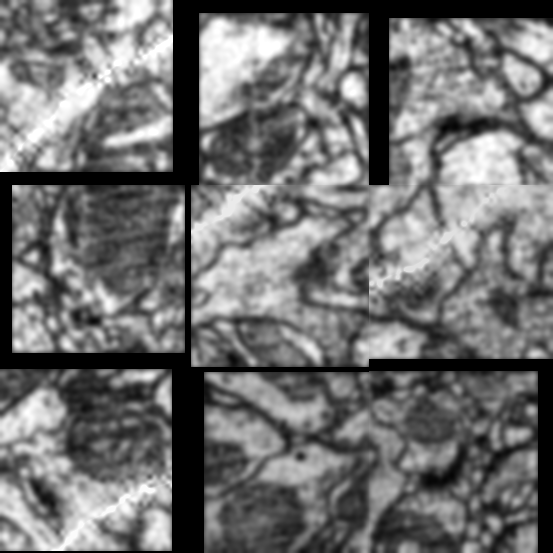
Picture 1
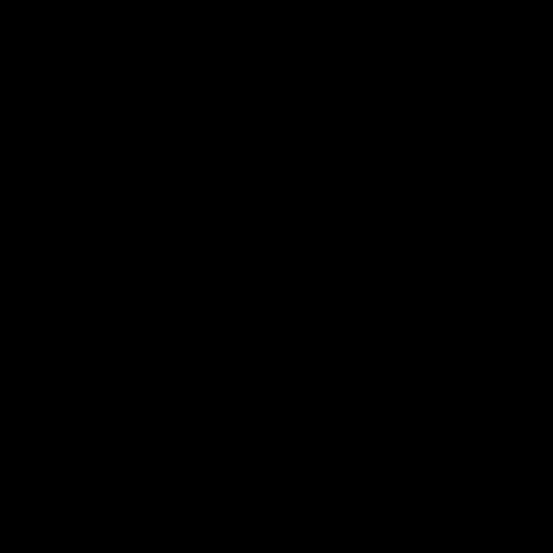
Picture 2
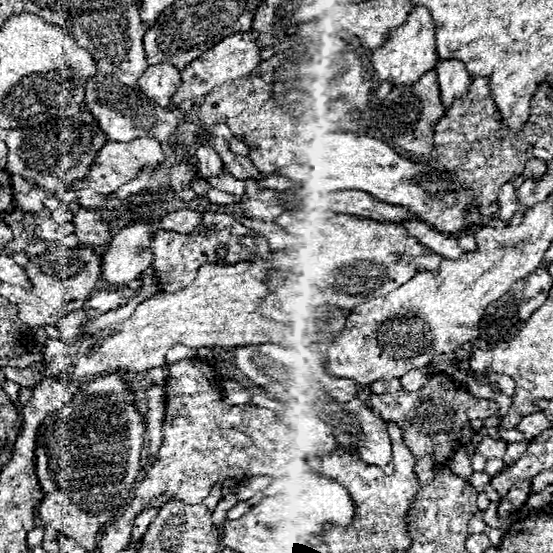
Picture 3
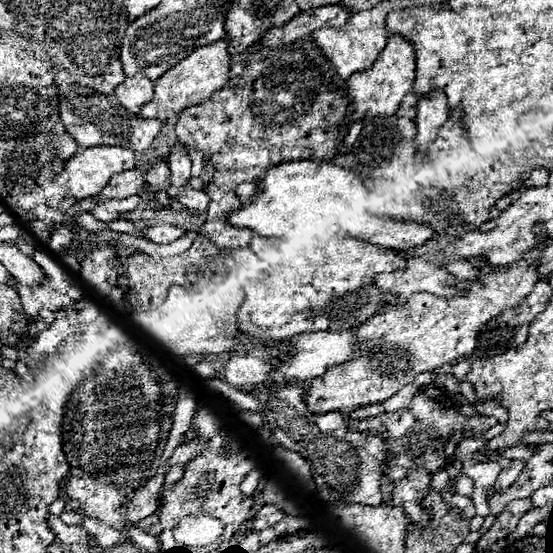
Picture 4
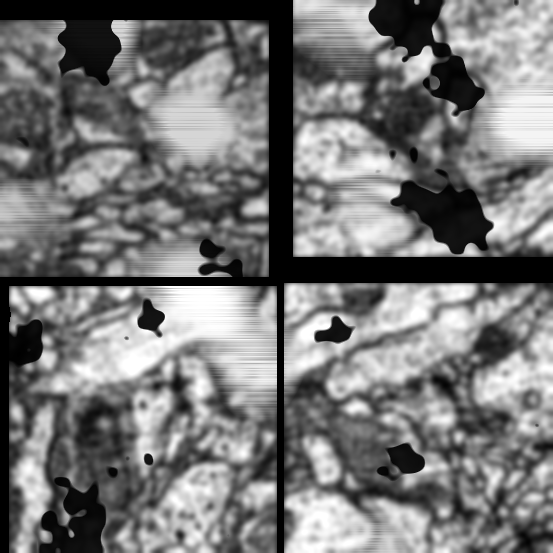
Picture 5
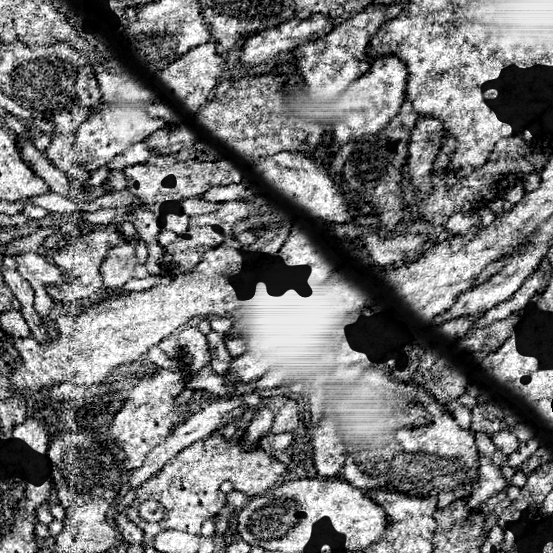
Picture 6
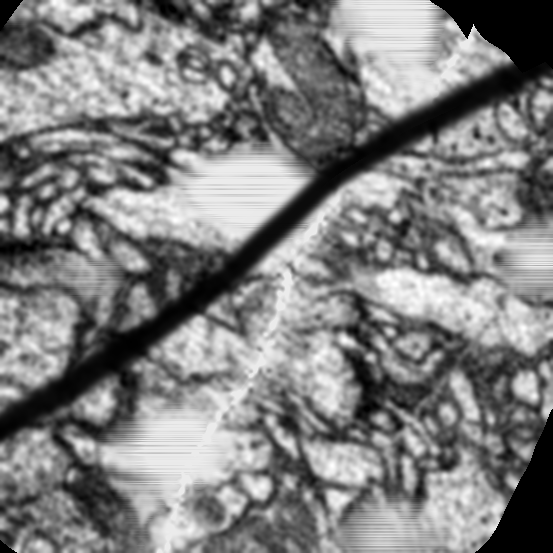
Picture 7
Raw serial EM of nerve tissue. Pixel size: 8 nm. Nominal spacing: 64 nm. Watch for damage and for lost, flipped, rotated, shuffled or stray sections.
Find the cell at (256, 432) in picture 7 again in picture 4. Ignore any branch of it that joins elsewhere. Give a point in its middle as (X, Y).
(207, 70)

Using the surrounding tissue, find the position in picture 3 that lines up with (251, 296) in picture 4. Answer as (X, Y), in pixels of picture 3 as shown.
(268, 288)

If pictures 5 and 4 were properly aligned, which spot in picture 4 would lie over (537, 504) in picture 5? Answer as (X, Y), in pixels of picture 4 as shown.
(525, 508)

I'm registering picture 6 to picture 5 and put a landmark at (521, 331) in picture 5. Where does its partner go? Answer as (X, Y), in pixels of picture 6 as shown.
(490, 349)

